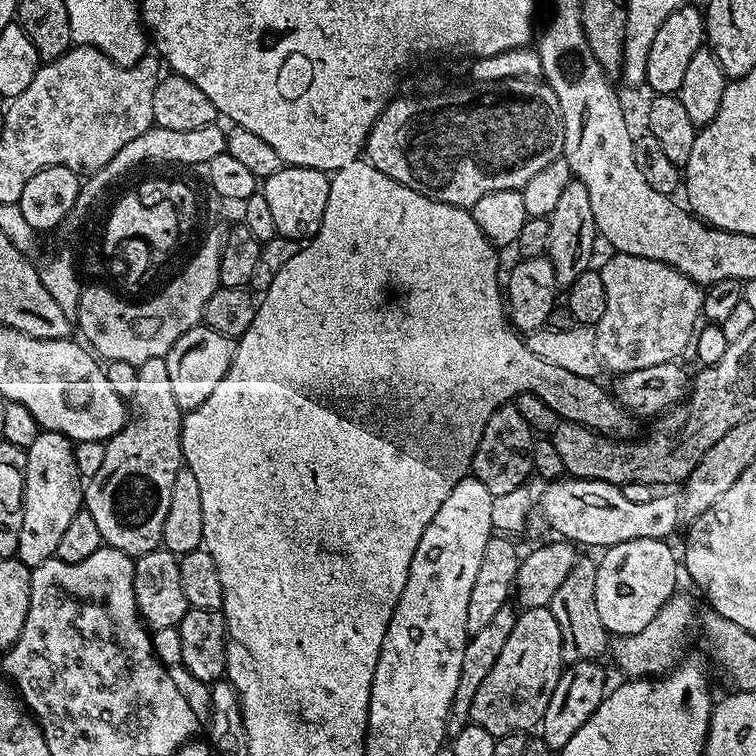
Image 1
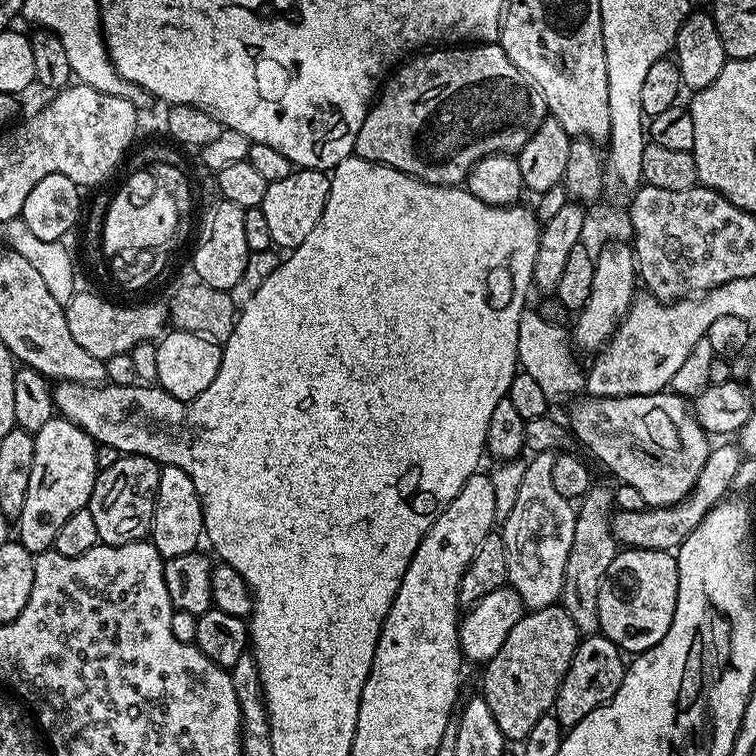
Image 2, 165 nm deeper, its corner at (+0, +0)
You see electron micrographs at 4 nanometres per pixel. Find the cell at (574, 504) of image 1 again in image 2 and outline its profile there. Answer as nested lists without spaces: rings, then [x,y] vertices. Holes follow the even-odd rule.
[[[722,442],[709,451],[707,462],[703,464],[698,481],[690,496],[669,507],[649,508],[642,511],[617,511],[612,517],[612,536],[621,547],[662,549],[675,551],[682,541],[701,524],[702,518],[729,493],[744,461],[740,447],[734,442]],[[732,443],[732,444],[728,444]]]

